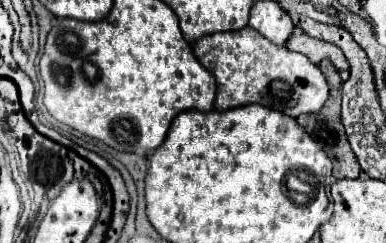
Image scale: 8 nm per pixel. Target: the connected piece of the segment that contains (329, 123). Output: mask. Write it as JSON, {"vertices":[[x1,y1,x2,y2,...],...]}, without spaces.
{"vertices":[[321,60,319,64,321,72,325,74,327,82,329,82,329,88,331,88,331,94,325,102,325,106,319,110,319,112,313,112,313,114,305,114,305,116,299,116,297,122,307,130,311,132,311,136,325,148,325,152,329,154,329,158,333,160,333,178,341,180,341,178,357,178,361,174,361,166,355,158,355,152,351,150,349,142,347,142,347,136,345,136,345,130,343,130,343,124,341,124,341,76,337,72,337,68,329,62,329,60]]}

